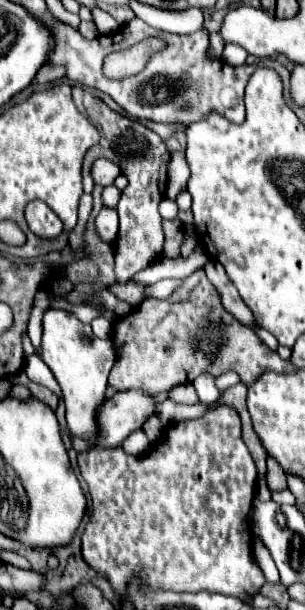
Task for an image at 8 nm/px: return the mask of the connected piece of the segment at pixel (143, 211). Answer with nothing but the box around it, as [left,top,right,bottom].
[72,88,170,282]

